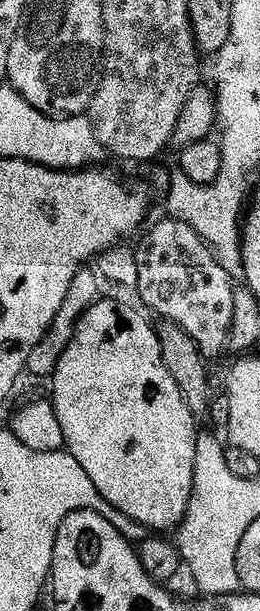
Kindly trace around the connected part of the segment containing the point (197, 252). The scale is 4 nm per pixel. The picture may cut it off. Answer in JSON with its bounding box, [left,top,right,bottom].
[135,218,234,357]

